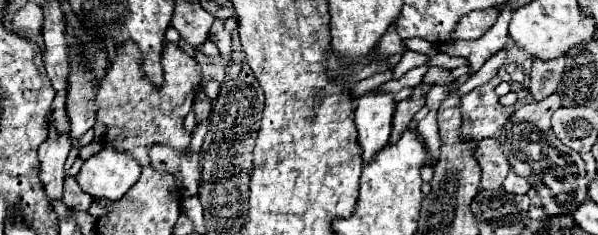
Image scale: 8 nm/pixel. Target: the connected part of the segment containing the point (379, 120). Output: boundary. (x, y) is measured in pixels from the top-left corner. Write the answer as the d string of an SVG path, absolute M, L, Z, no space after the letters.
M367 92L359 98L355 108L355 126L359 134L361 158L369 162L375 158L379 150L385 148L391 134L391 118L395 110L395 98L389 96L375 96Z

